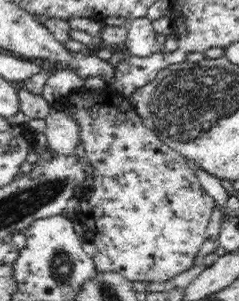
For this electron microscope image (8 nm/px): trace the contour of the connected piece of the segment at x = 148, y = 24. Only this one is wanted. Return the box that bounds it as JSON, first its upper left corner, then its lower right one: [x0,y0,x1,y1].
[123,16,160,56]

